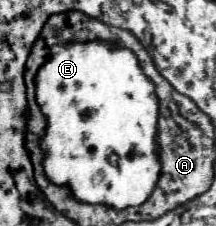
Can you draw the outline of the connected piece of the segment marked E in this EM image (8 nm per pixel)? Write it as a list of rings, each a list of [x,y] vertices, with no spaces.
[[[70,41],[50,47],[48,59],[34,75],[36,103],[46,117],[46,131],[40,137],[46,179],[58,187],[70,187],[80,203],[108,205],[114,209],[138,207],[154,191],[160,179],[158,155],[158,95],[156,85],[144,75],[138,57],[122,43]]]

